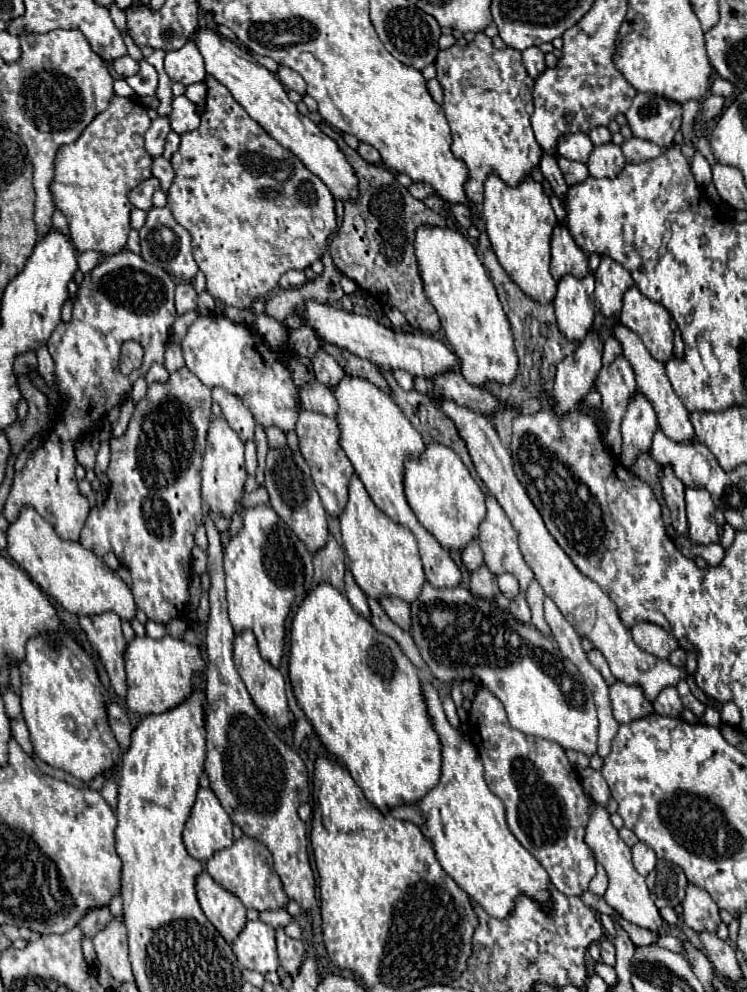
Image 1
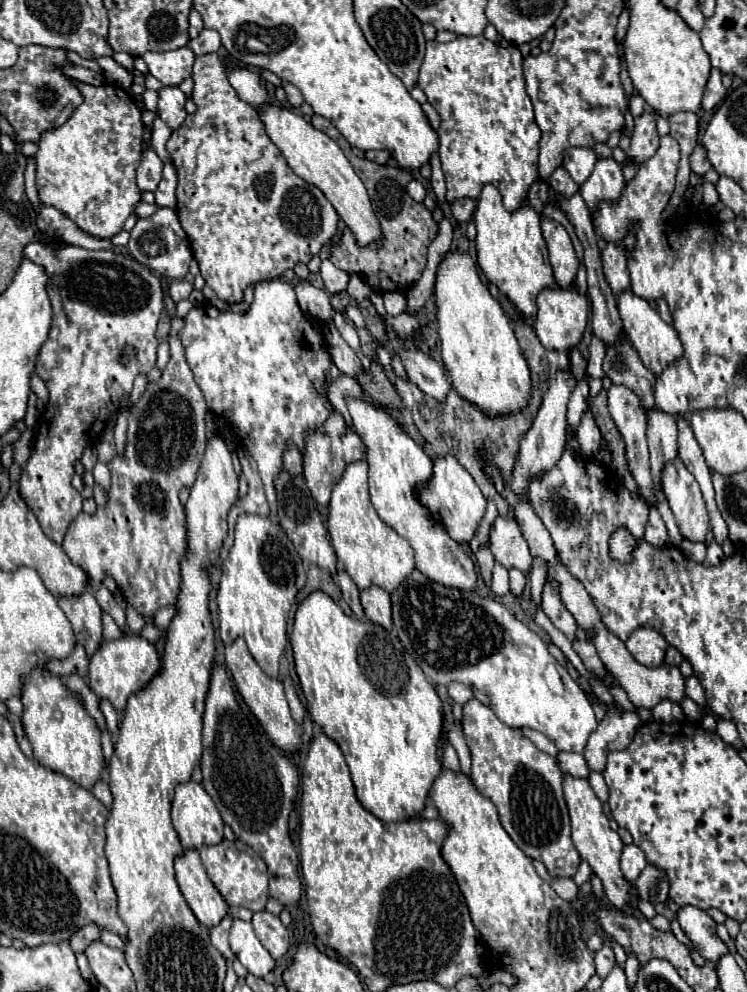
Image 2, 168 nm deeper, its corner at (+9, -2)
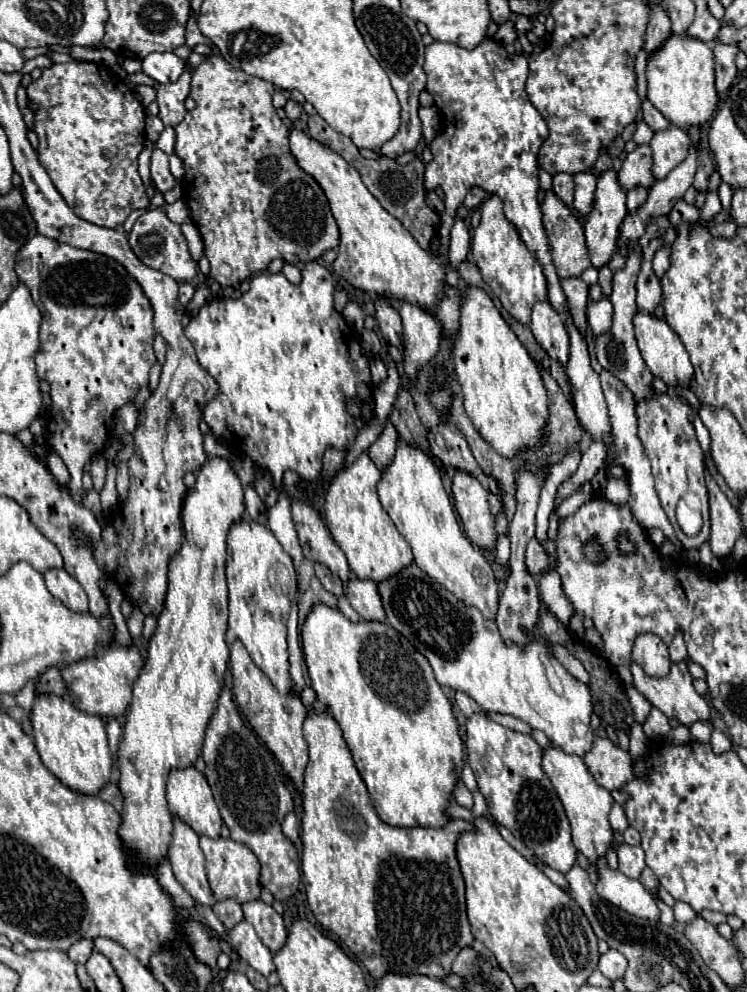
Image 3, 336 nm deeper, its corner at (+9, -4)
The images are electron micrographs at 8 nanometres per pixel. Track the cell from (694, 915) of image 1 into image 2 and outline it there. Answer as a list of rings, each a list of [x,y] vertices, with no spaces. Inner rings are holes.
[[[682,906],[676,918],[704,960],[716,962],[722,954],[728,952],[726,944],[716,936],[716,922],[704,910],[696,906]]]

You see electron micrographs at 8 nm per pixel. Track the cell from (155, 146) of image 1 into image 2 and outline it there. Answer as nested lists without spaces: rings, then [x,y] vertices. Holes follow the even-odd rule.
[[[150,146],[142,152],[142,162],[136,170],[136,184],[140,192],[154,192],[160,182],[160,176],[162,176],[162,162]]]

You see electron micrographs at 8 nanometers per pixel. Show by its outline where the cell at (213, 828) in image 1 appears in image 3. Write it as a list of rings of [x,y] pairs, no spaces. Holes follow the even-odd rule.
[[[194,766],[170,770],[168,782],[166,782],[166,798],[168,798],[170,812],[174,816],[182,818],[196,834],[204,834],[204,836],[210,836],[210,838],[218,838],[220,836],[222,816],[218,812],[218,806],[214,802],[212,790],[210,790],[204,774],[200,774]]]

